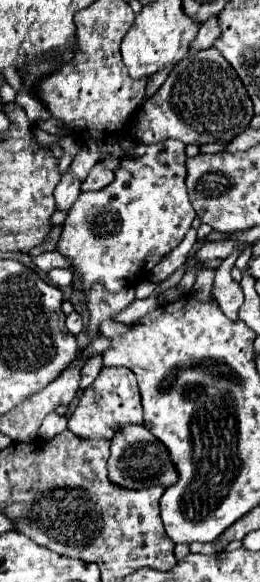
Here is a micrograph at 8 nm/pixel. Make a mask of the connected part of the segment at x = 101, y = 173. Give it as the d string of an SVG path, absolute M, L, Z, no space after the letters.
M95 164L95 166L91 168L91 172L89 172L89 176L87 176L85 182L83 182L83 192L101 190L101 188L105 188L107 184L111 184L111 180L113 180L113 172L111 172L107 166L103 166L103 164Z

